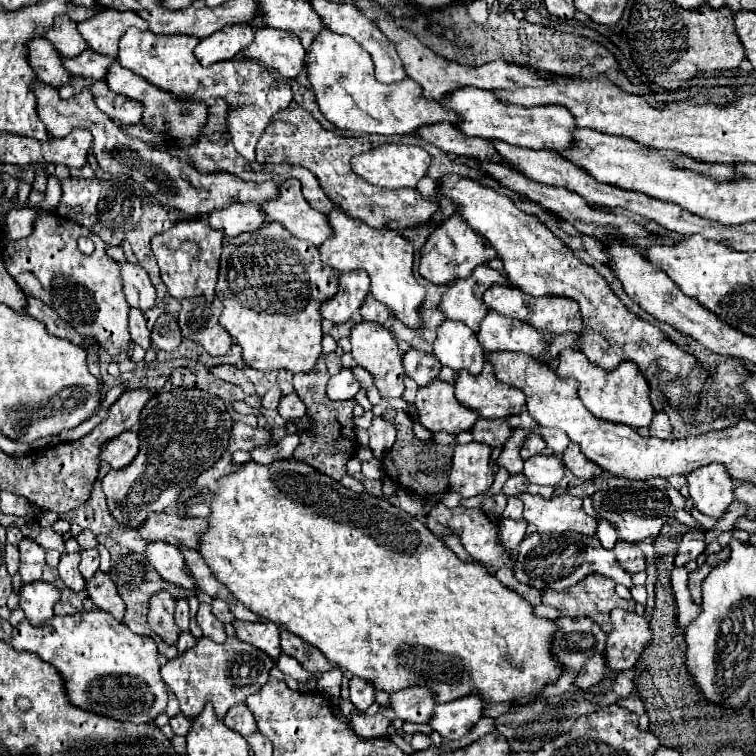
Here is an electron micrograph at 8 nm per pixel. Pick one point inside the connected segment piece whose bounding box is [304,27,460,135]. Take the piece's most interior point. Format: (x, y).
(342, 77)

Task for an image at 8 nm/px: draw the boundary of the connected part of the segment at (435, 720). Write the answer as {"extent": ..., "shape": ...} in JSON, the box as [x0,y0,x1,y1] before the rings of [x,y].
{"extent":[428,695,482,739],"shape":[[[468,695],[450,703],[442,703],[434,709],[428,725],[432,731],[440,733],[444,739],[460,739],[470,733],[470,729],[478,723],[482,711],[482,699]]]}

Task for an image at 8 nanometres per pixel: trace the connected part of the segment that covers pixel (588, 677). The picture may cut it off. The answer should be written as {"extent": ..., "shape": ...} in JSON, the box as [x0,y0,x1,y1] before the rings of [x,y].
{"extent":[576,655,608,689],"shape":[[[594,655],[584,665],[584,669],[578,673],[576,687],[582,687],[582,689],[594,687],[594,685],[598,685],[598,683],[602,683],[606,679],[606,673],[608,673],[608,665],[604,663],[604,655]]]}

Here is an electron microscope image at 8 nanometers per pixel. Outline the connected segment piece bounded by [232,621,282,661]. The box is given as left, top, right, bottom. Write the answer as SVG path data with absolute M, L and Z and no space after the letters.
M234 621L232 625L236 629L238 639L262 649L274 661L280 657L280 653L282 653L280 651L280 631L278 631L276 623L272 623L272 621L258 621L258 623Z

